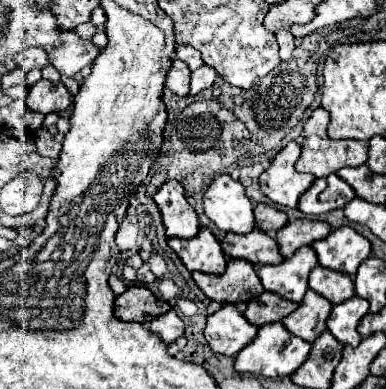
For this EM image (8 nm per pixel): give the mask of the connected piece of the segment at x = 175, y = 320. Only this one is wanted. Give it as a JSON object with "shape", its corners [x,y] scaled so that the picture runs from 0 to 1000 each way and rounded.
{"shape":[[[435,797],[430,807],[415,807],[399,823],[389,823],[383,843],[404,853],[430,884],[456,879],[477,859],[477,828],[461,817],[451,797]]]}

